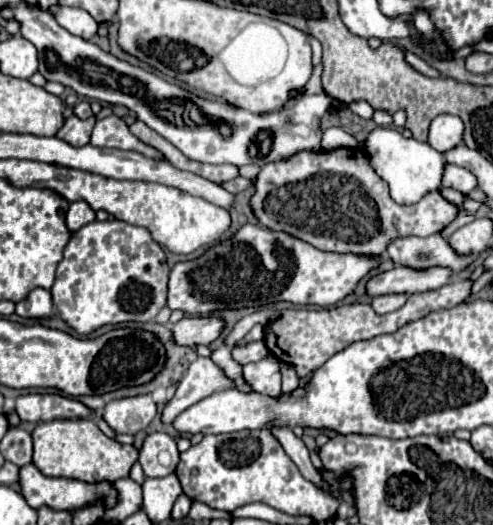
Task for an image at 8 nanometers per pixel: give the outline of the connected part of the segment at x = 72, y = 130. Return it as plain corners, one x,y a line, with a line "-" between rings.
75,115
67,117
63,127
57,131
55,137
59,137
61,141
67,141
69,145
75,145
75,147
83,147
89,143
89,137
91,137
91,129
95,125
95,115
89,117
89,119
79,119

